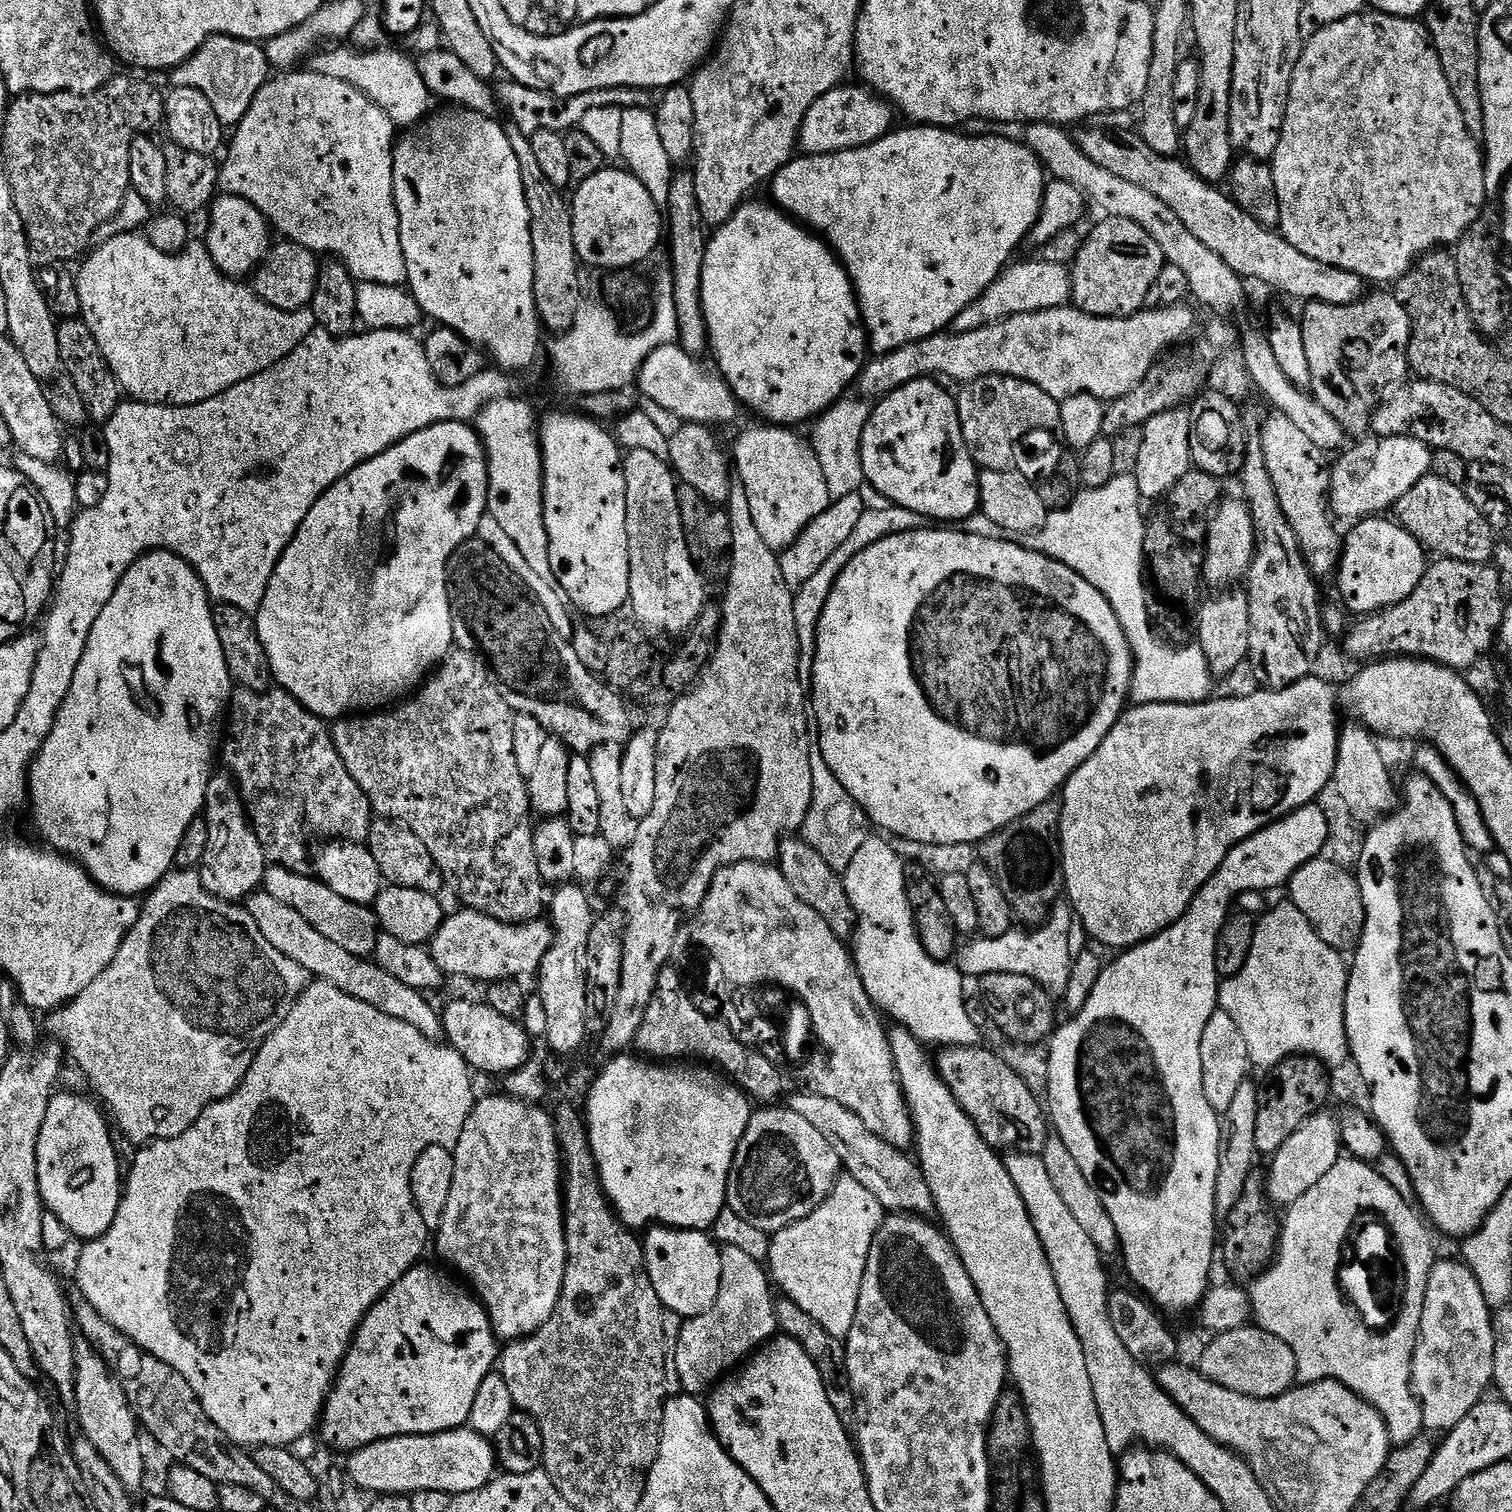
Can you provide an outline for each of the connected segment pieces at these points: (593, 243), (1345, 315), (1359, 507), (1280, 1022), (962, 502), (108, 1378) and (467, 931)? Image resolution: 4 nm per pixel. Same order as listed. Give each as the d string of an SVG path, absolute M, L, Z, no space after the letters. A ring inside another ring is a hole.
M606 166L598 174L594 174L594 178L586 178L579 181L578 187L580 188L576 192L576 197L571 197L570 207L572 209L572 225L574 226L574 246L576 247L576 253L580 256L581 265L587 266L588 264L592 268L616 268L615 270L632 270L635 269L635 264L640 264L656 247L661 247L662 233L666 228L666 220L662 215L661 205L654 202L654 198L650 194L650 190L646 190L646 186L642 186L642 182L638 177L633 176L631 172L625 170L620 166Z
M1369 291L1364 299L1346 306L1305 303L1304 317L1298 320L1302 343L1306 346L1306 359L1310 362L1310 391L1322 408L1334 417L1334 422L1342 426L1345 434L1356 436L1352 438L1363 437L1371 429L1372 415L1382 397L1389 390L1403 385L1410 376L1410 314L1391 291L1376 291L1380 292Z
M1376 436L1361 439L1352 449L1343 453L1344 457L1330 468L1332 491L1330 493L1330 511L1333 517L1340 516L1347 522L1359 522L1365 518L1391 509L1417 484L1423 476L1432 471L1433 449L1409 436ZM1349 451L1349 452L1348 452ZM1348 452L1348 453L1347 453Z
M1284 902L1277 908L1269 907L1256 920L1254 946L1250 950L1250 958L1246 958L1246 966L1242 966L1237 976L1225 979L1222 984L1222 1010L1230 1014L1238 1030L1242 1030L1249 1061L1263 1070L1271 1070L1291 1056L1312 1056L1332 1070L1349 1063L1344 1017L1349 971L1345 957L1318 938L1306 914L1290 902Z
M932 378L915 380L883 397L873 407L862 434L862 470L867 487L885 496L889 505L914 510L914 514L927 516L932 522L963 522L980 512L980 472L966 446L966 438L962 438L960 415L956 409L957 397L953 393L951 396L943 386L943 383Z
M76 1340L76 1414L80 1418L83 1437L94 1444L94 1447L106 1460L107 1465L121 1479L132 1494L136 1494L144 1484L144 1448L136 1441L138 1421L132 1413L130 1402L108 1368L107 1362L90 1347L88 1341Z
M459 910L445 915L444 924L434 934L430 951L434 962L449 977L465 976L485 982L523 978L539 973L540 964L550 950L554 933L547 919L530 920L527 924L503 924L484 912Z

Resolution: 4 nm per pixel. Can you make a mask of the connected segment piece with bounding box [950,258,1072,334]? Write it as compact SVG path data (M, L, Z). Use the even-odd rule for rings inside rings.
M1041 258L1028 260L1025 264L1016 263L1009 263L1000 277L977 300L970 302L970 306L966 306L966 310L962 310L958 318L952 320L951 331L966 334L970 330L982 330L982 326L997 324L1011 316L1063 308L1071 301L1072 273L1067 267Z

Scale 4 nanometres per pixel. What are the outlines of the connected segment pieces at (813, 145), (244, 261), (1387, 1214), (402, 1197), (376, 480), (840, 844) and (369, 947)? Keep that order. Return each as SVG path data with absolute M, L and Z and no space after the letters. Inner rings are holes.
M841 86L822 94L810 110L800 127L798 148L805 156L825 156L835 152L845 152L851 148L861 148L878 142L893 131L894 109L883 96L876 95L867 87L848 88Z
M227 194L217 195L210 205L211 212L206 247L210 258L214 258L216 269L233 278L251 277L268 256L268 250L274 243L267 218L250 202L246 202L246 198Z
M1342 1158L1334 1166L1330 1166L1330 1171L1313 1188L1306 1190L1306 1194L1302 1194L1302 1198L1298 1198L1298 1202L1287 1205L1288 1217L1285 1215L1282 1220L1280 1247L1276 1253L1275 1261L1263 1276L1256 1277L1250 1284L1251 1315L1254 1317L1255 1323L1270 1334L1282 1338L1282 1342L1286 1342L1286 1346L1290 1346L1290 1350L1294 1350L1297 1377L1306 1384L1313 1384L1319 1380L1337 1380L1339 1384L1345 1384L1351 1392L1356 1392L1365 1402L1376 1407L1376 1411L1380 1413L1384 1424L1388 1428L1391 1443L1396 1446L1410 1442L1416 1436L1421 1435L1422 1432L1420 1405L1414 1395L1412 1386L1412 1359L1414 1358L1416 1343L1420 1337L1422 1306L1426 1298L1426 1282L1430 1278L1434 1255L1432 1256L1433 1233L1430 1231L1429 1225L1418 1215L1418 1212L1418 1217L1416 1217L1415 1211L1417 1212L1417 1209L1411 1203L1403 1201L1401 1195L1394 1190L1393 1186L1390 1186L1390 1183L1386 1182L1385 1178L1382 1178L1382 1175L1369 1161ZM1352 1236L1364 1236L1364 1264L1360 1260L1356 1260L1351 1264L1352 1252L1348 1247L1352 1244ZM1332 1274L1350 1278L1348 1289L1362 1302L1362 1306L1366 1306L1366 1310L1370 1310L1370 1314L1384 1312L1384 1318L1392 1318L1390 1330L1388 1330L1386 1336L1368 1336L1368 1332L1364 1332L1364 1328L1360 1328L1360 1324L1356 1324L1356 1320L1352 1320L1352 1316L1348 1316L1348 1312L1344 1312L1344 1296L1336 1296L1336 1288L1332 1288Z
M313 979L303 994L297 998L294 1010L290 1010L286 1022L282 1022L282 1026L278 1026L278 1030L274 1030L274 1034L270 1034L267 1042L260 1047L246 1078L238 1086L238 1090L234 1090L234 1094L214 1102L205 1110L202 1118L198 1118L198 1122L194 1122L194 1126L190 1126L190 1130L186 1130L181 1136L175 1136L169 1140L153 1140L152 1143L143 1145L137 1151L140 1153L137 1154L132 1169L129 1172L127 1169L120 1209L116 1211L110 1230L106 1230L106 1234L102 1234L96 1240L87 1241L80 1252L80 1261L76 1264L76 1280L80 1283L81 1292L79 1295L88 1300L102 1314L102 1318L106 1318L119 1332L129 1336L142 1351L166 1362L166 1366L178 1370L178 1374L182 1374L182 1378L190 1382L194 1394L198 1394L202 1402L202 1410L206 1410L214 1426L218 1426L218 1430L222 1430L222 1434L230 1437L235 1444L249 1450L295 1445L295 1440L302 1439L311 1428L313 1431L317 1427L324 1410L324 1401L328 1399L328 1394L332 1391L336 1374L340 1371L340 1364L344 1361L344 1355L348 1353L348 1347L352 1345L352 1340L356 1336L356 1327L363 1322L366 1314L382 1296L385 1296L411 1268L421 1263L423 1256L420 1255L423 1254L427 1244L429 1247L430 1230L426 1222L422 1222L422 1214L418 1214L412 1197L412 1167L414 1162L418 1162L418 1154L422 1154L422 1150L430 1146L455 1149L458 1138L462 1138L462 1126L466 1126L466 1118L470 1118L472 1107L476 1105L478 1099L478 1093L472 1089L472 1077L474 1072L462 1054L456 1052L447 1043L426 1038L426 1034L418 1034L414 1026L382 1010L374 1010L374 1006L366 1002L358 1002L358 998L350 998L350 994L342 994L342 990L338 990L338 986L330 986L330 982Z
M459 420L418 428L405 440L399 440L397 444L390 446L390 450L362 462L362 466L350 470L350 474L334 482L334 486L330 486L330 490L326 490L326 494L322 494L322 498L314 502L314 510L306 514L306 522L302 522L290 546L286 546L278 566L274 566L266 598L262 598L262 606L254 614L258 637L265 647L273 681L294 697L303 708L310 710L325 722L335 722L349 714L387 709L419 688L429 673L453 651L448 563L454 550L458 550L462 542L473 539L481 531L480 523L486 520L487 510L488 455L475 427L471 423Z
M818 750L813 751L811 756L811 773L814 790L811 791L811 806L807 812L802 836L834 871L843 874L847 872L850 862L854 860L854 855L858 854L862 844L868 840L870 821L864 808L854 802L854 798L847 793L838 778L834 777L826 758L822 758Z
M268 866L264 870L262 888L278 898L278 902L298 910L298 914L302 914L302 918L306 918L306 922L318 930L318 934L330 938L330 942L342 946L342 950L350 950L350 954L355 956L371 957L376 950L378 935L375 911L371 907L342 898L342 894L334 894L334 890L320 883L319 879L309 876L304 872L291 872L289 868Z

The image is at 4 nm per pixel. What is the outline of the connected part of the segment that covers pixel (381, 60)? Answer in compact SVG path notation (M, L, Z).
M334 46L311 55L306 66L311 72L325 75L326 78L338 78L348 85L353 85L378 107L385 109L393 124L400 128L410 128L421 123L429 115L432 95L426 88L415 61L390 49L361 52L350 46Z

